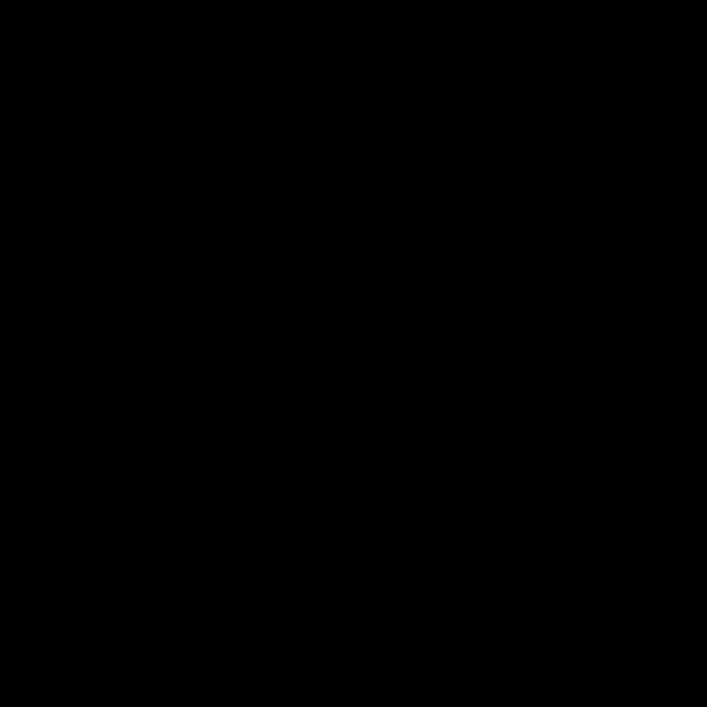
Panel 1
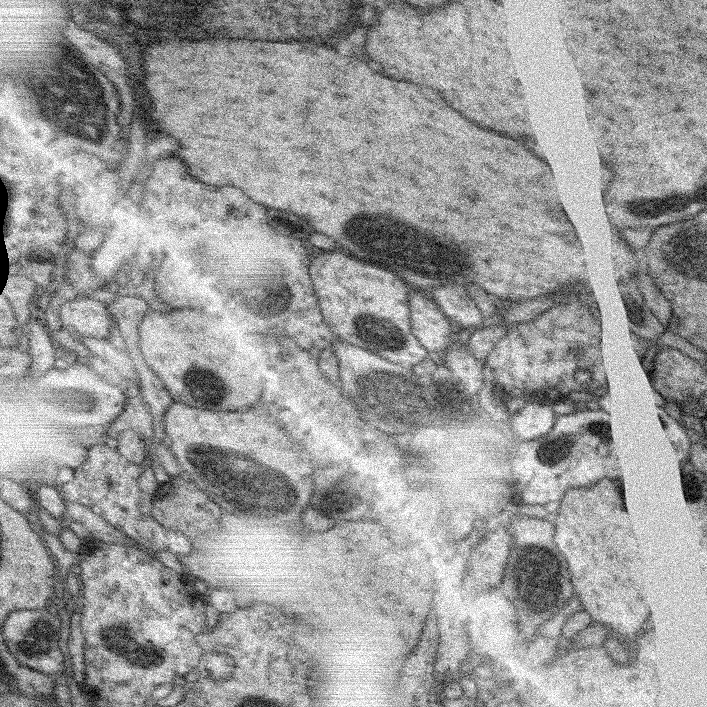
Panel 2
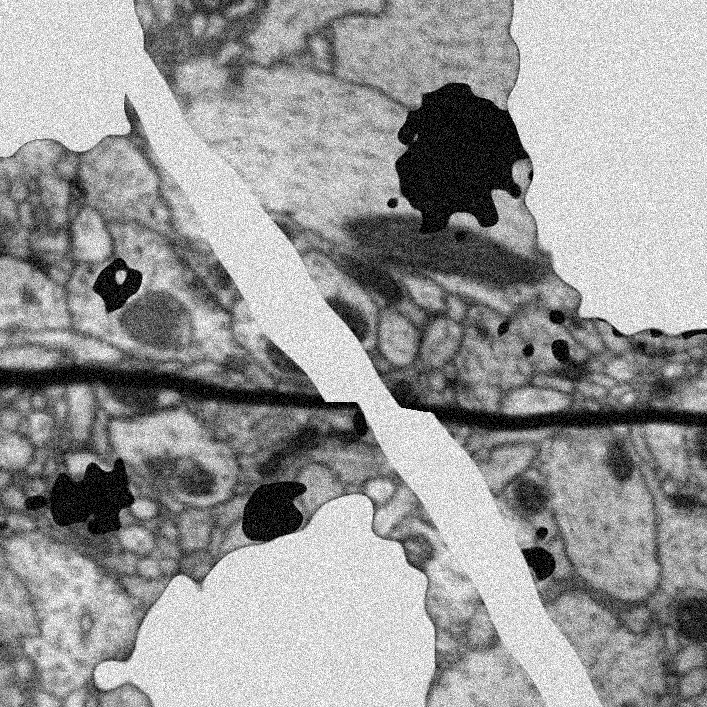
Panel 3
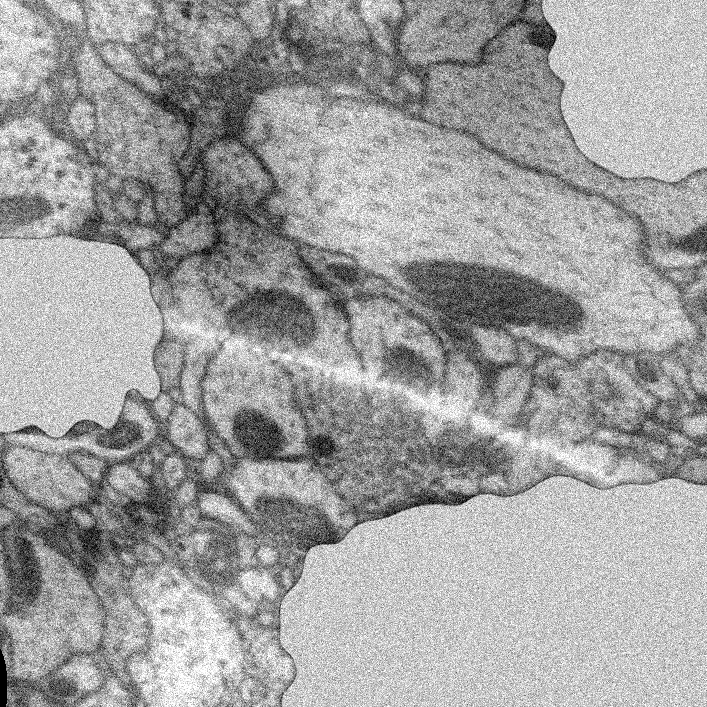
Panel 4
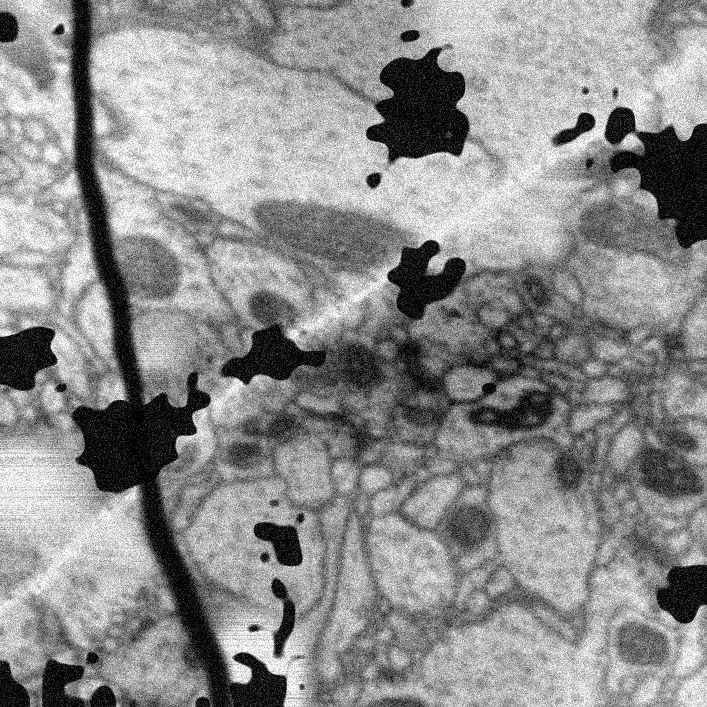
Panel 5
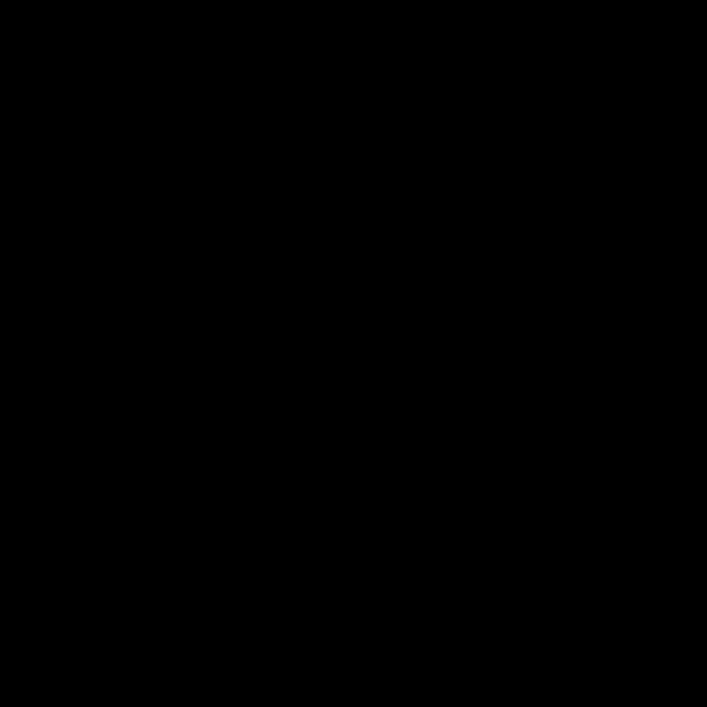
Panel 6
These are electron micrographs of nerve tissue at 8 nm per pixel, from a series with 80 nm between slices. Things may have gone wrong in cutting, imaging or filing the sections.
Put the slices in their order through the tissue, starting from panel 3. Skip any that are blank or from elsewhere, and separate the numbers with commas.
3, 4, 5, 2

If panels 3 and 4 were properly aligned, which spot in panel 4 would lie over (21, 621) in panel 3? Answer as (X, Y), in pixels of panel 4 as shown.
(136, 649)

